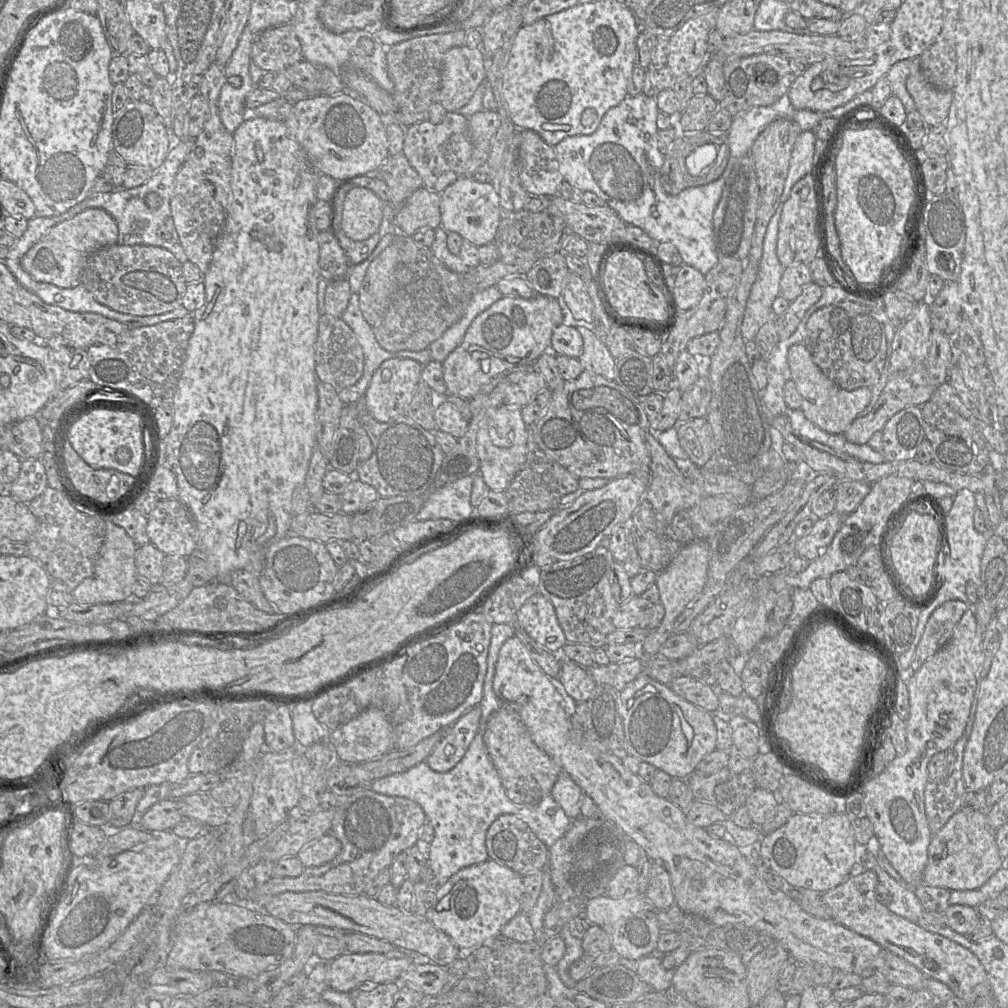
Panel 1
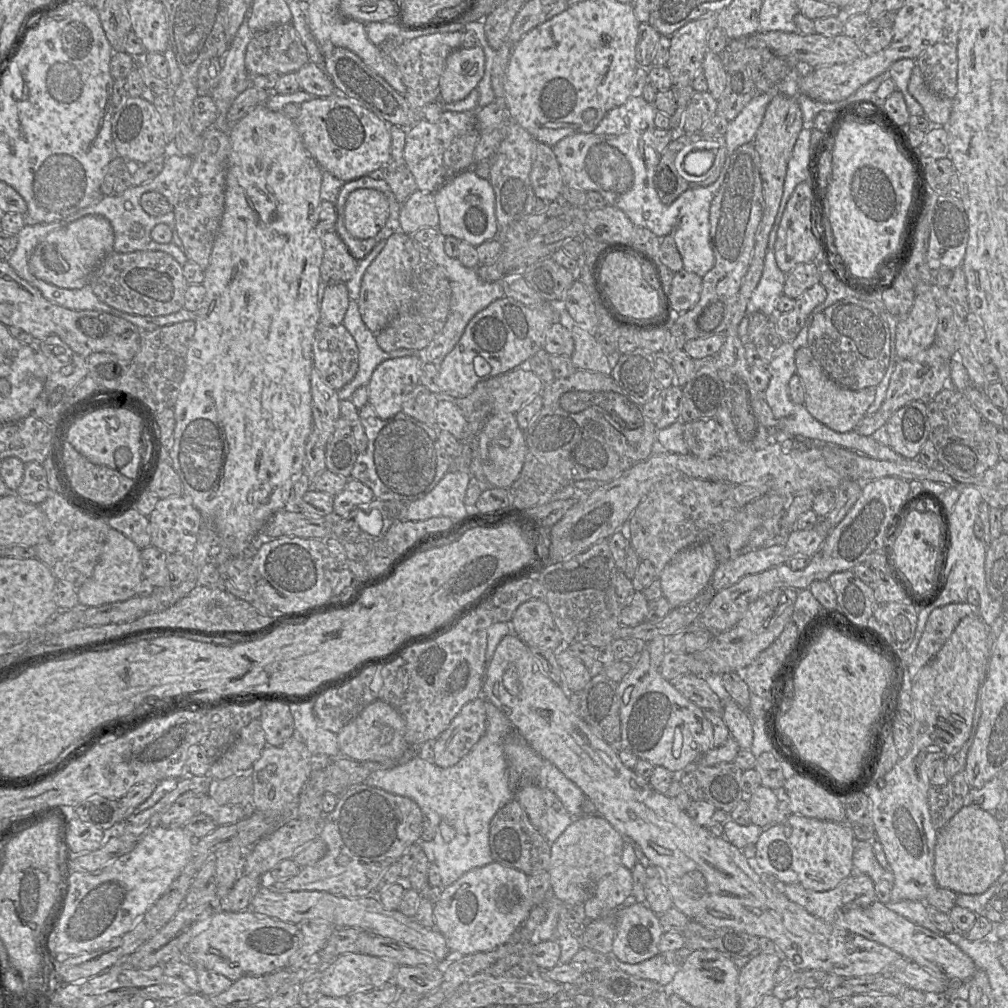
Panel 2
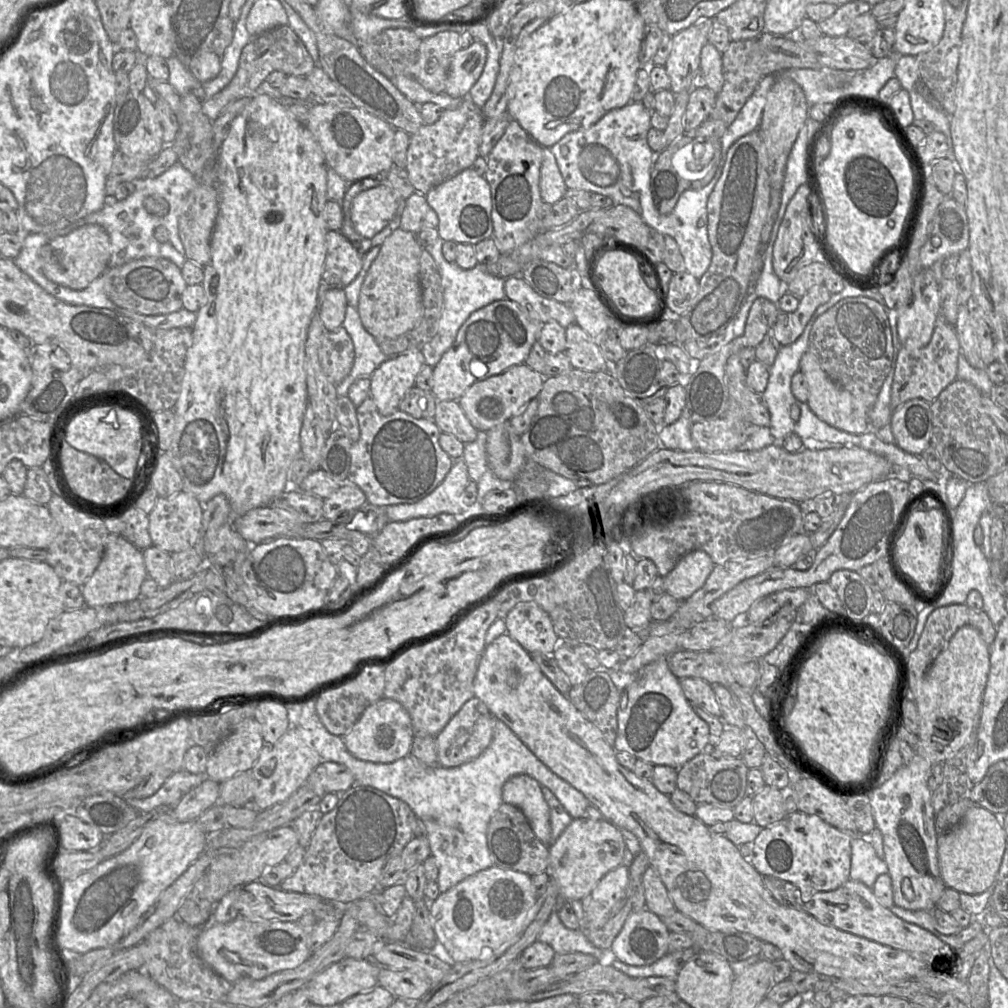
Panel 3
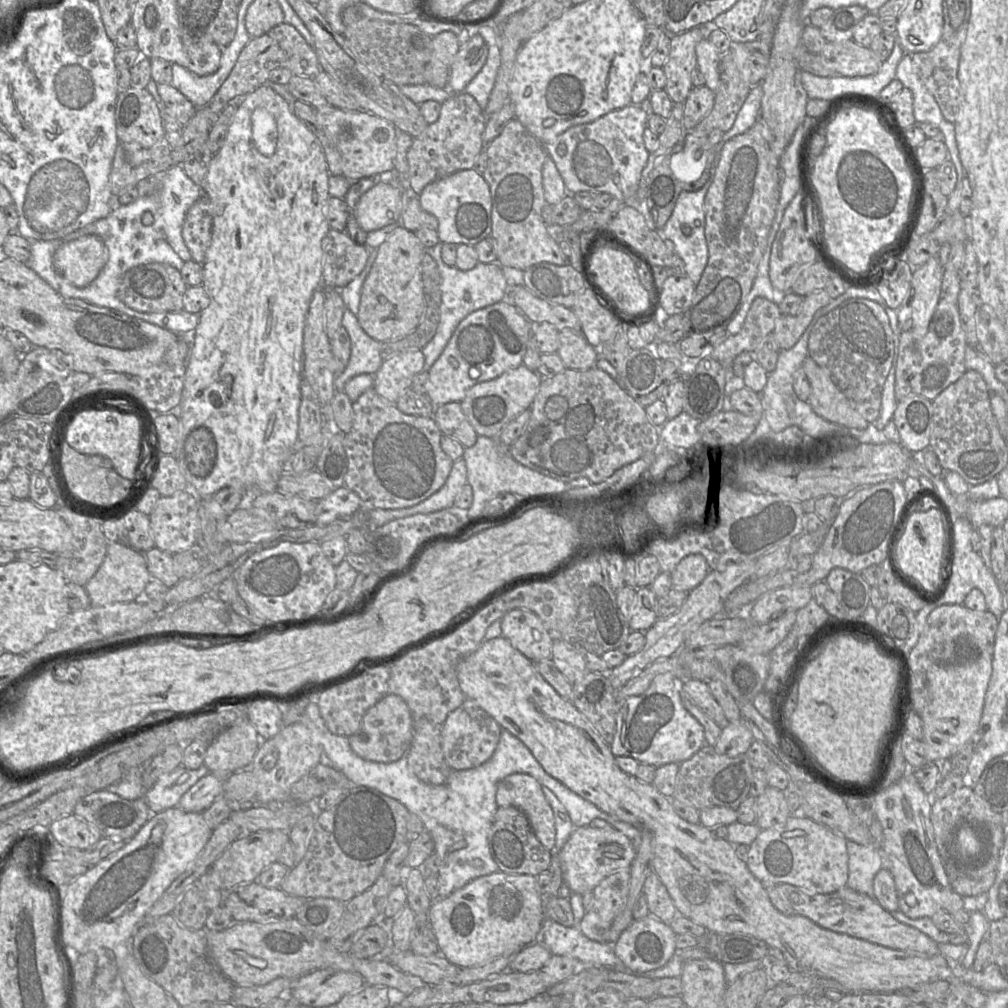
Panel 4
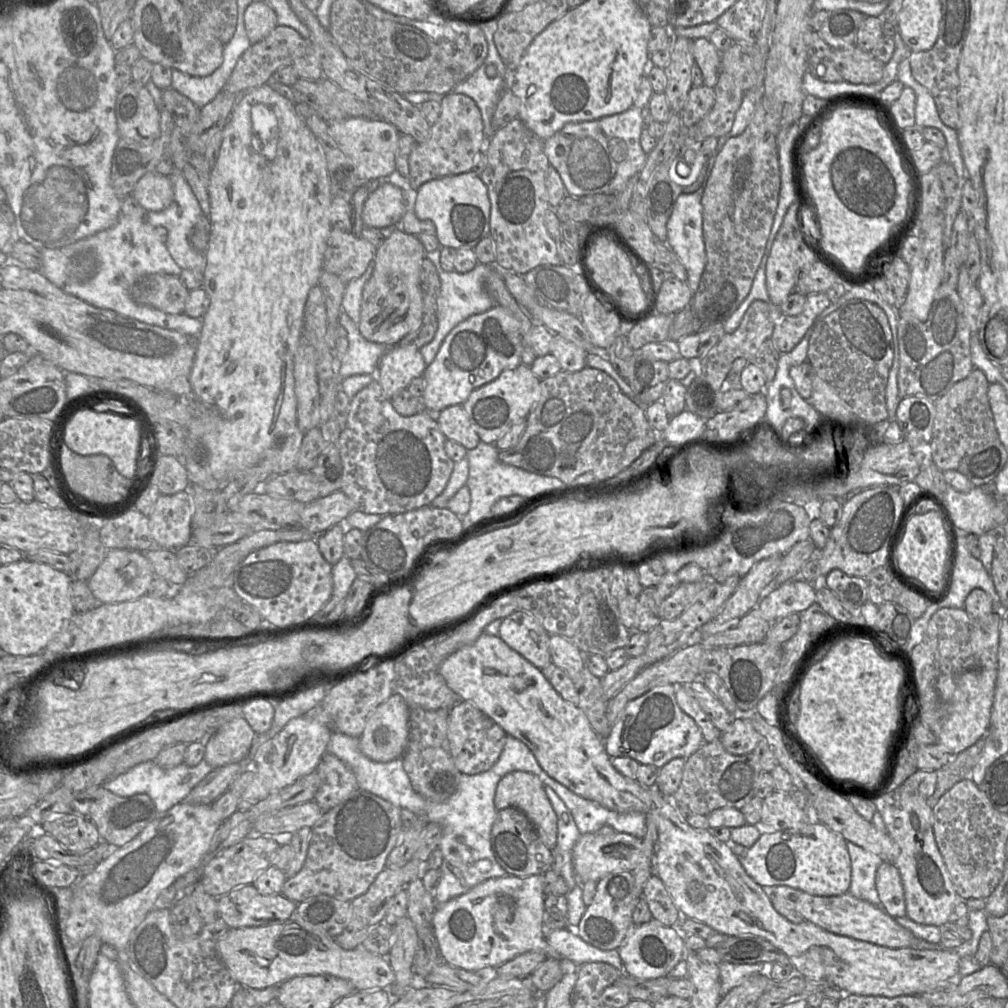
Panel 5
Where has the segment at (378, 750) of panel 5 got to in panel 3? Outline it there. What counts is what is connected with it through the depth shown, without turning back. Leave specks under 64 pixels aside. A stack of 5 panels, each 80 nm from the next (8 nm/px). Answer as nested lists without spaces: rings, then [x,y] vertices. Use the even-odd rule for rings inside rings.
[[[382,697],[368,706],[343,736],[347,750],[356,758],[373,763],[392,763],[410,754],[415,731],[411,717],[396,700]]]

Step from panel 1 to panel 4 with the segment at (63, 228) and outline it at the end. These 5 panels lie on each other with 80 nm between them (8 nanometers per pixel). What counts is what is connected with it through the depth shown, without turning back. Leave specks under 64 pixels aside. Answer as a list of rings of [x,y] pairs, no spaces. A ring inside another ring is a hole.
[[[86,235],[59,246],[53,255],[53,266],[72,285],[85,287],[97,278],[107,259],[102,239]]]

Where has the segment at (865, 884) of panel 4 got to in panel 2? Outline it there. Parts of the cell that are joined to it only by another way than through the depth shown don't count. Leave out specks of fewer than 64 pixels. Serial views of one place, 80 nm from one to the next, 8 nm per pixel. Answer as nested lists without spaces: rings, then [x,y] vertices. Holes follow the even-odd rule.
[[[856,840],[853,854],[852,875],[867,875],[873,883],[886,880],[893,885],[894,876],[892,872],[884,869],[877,861],[873,847],[869,841]]]

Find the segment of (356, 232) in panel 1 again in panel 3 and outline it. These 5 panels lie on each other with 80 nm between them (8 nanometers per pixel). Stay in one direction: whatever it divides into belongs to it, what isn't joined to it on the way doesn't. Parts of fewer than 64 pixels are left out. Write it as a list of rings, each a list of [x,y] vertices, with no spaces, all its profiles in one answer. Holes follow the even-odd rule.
[[[388,183],[361,191],[350,207],[353,228],[361,236],[373,238],[393,219],[399,200]]]

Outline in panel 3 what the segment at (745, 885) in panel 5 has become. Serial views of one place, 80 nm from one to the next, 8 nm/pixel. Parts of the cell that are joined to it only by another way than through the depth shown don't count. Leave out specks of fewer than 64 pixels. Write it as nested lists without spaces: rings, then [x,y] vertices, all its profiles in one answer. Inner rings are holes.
[[[507,633],[500,635],[491,644],[485,647],[473,681],[473,691],[474,697],[480,699],[495,718],[504,722],[547,768],[580,791],[589,800],[591,805],[595,806],[600,811],[604,819],[608,820],[619,829],[629,830],[639,839],[642,851],[645,852],[648,857],[649,866],[654,868],[664,883],[676,910],[691,918],[697,924],[712,931],[748,933],[762,942],[768,942],[778,947],[783,958],[790,963],[793,970],[805,973],[815,973],[821,977],[872,981],[874,985],[884,985],[888,982],[914,979],[919,971],[927,967],[924,962],[912,957],[902,950],[897,950],[864,937],[839,930],[832,926],[823,925],[816,918],[806,912],[799,911],[791,906],[780,905],[763,885],[763,876],[757,872],[749,861],[745,860],[741,856],[738,847],[734,845],[725,835],[712,833],[709,826],[705,825],[696,816],[690,816],[682,813],[672,804],[669,797],[670,795],[661,793],[654,786],[651,780],[641,779],[636,776],[633,771],[630,771],[620,765],[616,759],[617,751],[615,751],[615,749],[606,742],[601,731],[577,710],[577,708],[568,699],[567,695],[563,695],[557,690],[551,681],[540,671],[537,664],[531,658],[531,655]]]

